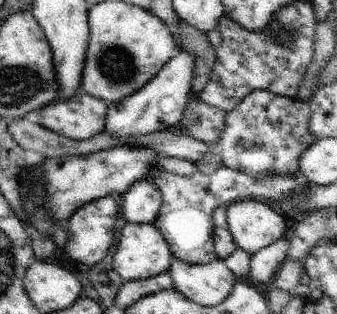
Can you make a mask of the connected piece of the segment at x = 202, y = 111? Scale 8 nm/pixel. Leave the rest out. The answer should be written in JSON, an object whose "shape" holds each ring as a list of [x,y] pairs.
{"shape":[[[198,97],[188,103],[178,129],[196,140],[215,145],[226,126],[226,111],[204,104]]]}

